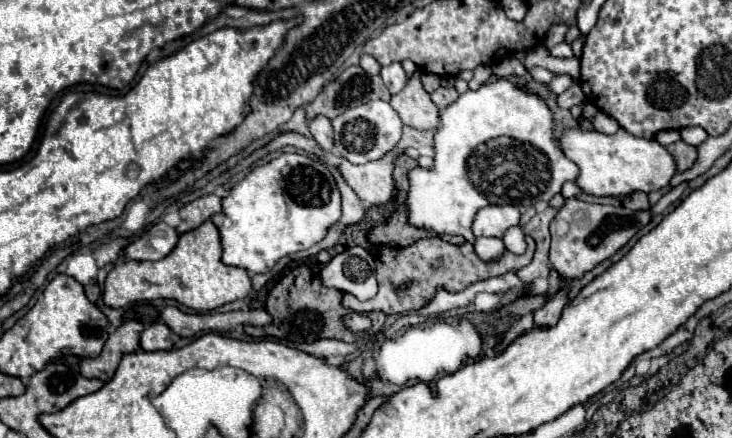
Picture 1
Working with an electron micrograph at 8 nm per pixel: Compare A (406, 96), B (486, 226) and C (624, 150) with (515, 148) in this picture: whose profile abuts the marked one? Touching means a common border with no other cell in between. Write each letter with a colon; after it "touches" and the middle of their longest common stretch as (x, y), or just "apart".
A: touches (440, 119)
B: touches (486, 206)
C: touches (570, 159)

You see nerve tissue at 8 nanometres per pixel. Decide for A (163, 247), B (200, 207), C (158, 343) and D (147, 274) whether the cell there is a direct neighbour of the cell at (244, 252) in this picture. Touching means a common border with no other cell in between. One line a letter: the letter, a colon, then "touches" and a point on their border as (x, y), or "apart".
A: apart
B: touches (220, 212)
C: apart
D: touches (222, 251)

